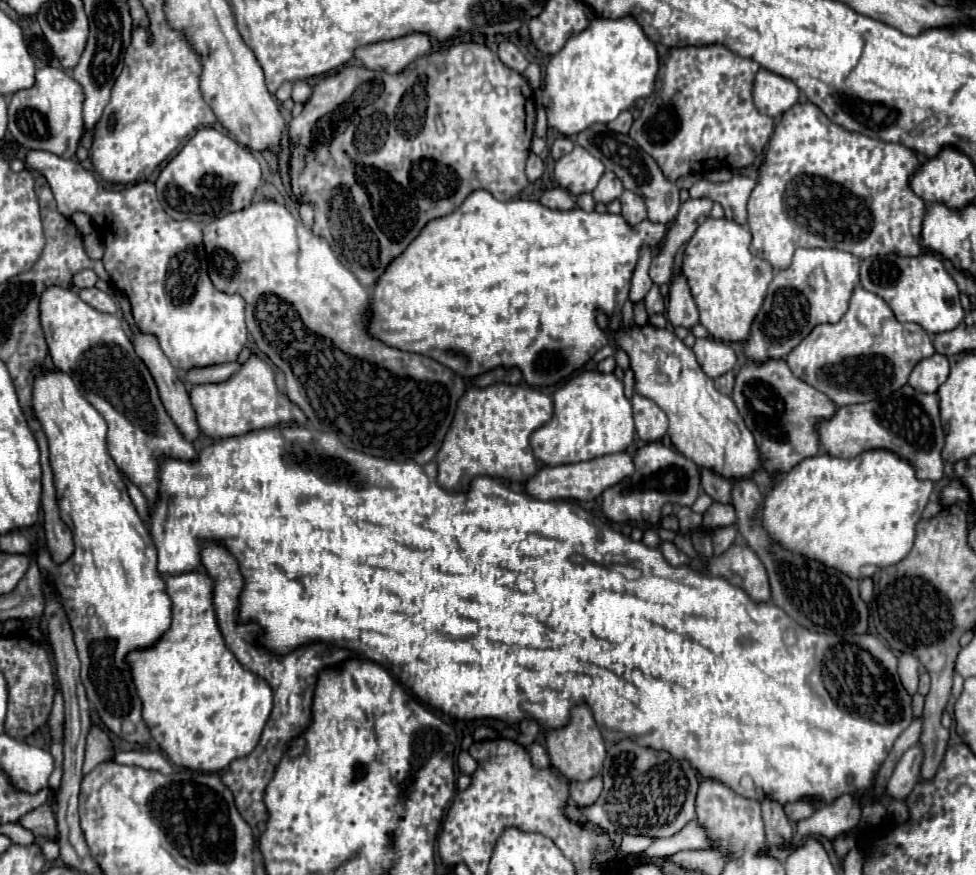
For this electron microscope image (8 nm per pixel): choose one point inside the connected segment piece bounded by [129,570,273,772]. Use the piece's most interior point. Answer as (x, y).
(203, 708)

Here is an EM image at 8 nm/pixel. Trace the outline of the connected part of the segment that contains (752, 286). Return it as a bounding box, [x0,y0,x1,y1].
[681,218,773,342]

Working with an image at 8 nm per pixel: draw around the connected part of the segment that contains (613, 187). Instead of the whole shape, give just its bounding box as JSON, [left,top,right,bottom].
[593,172,623,204]

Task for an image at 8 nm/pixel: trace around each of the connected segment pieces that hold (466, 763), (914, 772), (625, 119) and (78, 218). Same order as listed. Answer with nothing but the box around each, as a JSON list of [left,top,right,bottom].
[[457,752,477,774],[887,746,923,800],[607,110,633,134],[71,212,93,234]]

